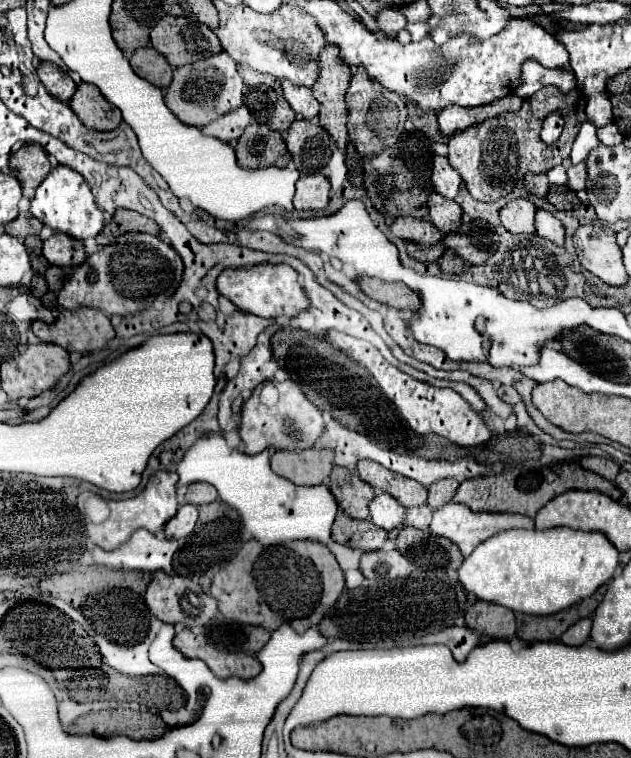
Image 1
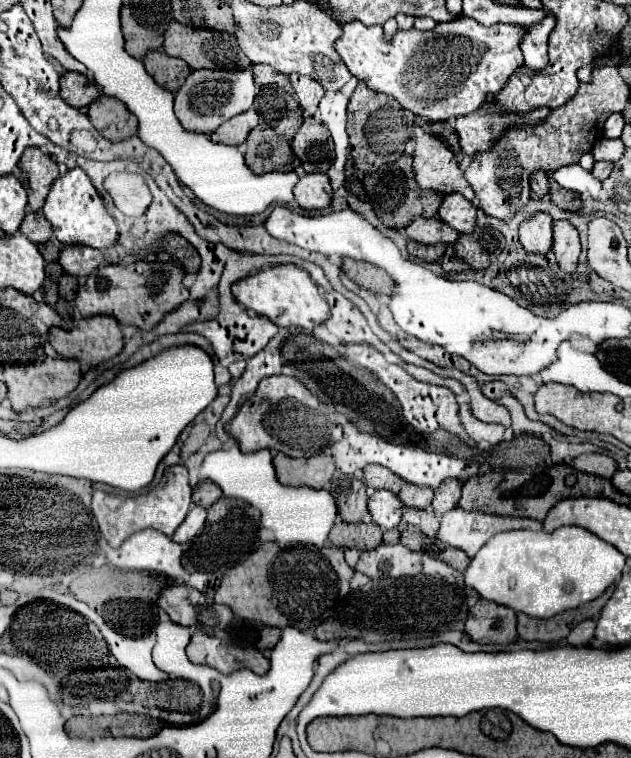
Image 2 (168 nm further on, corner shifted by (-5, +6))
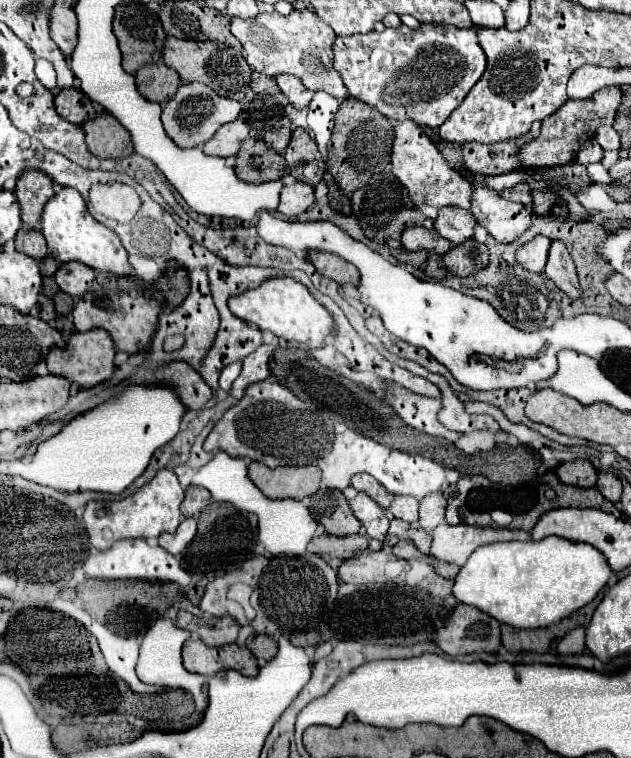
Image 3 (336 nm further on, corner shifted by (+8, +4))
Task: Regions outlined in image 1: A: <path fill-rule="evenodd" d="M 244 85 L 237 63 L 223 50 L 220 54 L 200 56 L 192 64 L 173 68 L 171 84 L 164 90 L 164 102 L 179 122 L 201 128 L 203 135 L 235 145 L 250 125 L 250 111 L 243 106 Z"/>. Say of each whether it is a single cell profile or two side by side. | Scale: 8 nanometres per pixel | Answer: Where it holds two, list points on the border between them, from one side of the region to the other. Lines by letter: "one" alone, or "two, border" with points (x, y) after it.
A: two, border (242, 106), (240, 105), (207, 125), (200, 127)

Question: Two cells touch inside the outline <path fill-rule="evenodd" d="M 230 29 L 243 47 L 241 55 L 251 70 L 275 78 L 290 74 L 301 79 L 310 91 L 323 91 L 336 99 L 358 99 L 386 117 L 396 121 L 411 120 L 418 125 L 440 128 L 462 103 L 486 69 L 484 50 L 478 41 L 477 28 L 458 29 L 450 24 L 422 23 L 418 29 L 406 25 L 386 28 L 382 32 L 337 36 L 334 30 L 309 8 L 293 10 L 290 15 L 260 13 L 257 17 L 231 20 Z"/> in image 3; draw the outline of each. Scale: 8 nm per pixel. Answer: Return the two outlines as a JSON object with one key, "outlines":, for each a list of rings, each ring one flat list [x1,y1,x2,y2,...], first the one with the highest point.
{"outlines":[[[308,8,305,11,293,10,285,16,273,11,250,19,235,17,231,20,230,29,239,39,243,47,241,55,251,70,271,78,281,74,294,75,310,91,323,91,339,100,350,98,346,85,332,65,332,47,337,35,315,11]],[[422,23,418,29,401,24,380,33,372,30,366,34,336,36,332,52,332,65,346,85,350,98,375,107,387,119,411,120,430,128,440,128,446,122,482,77,487,64,477,28,458,29,450,24]]]}

